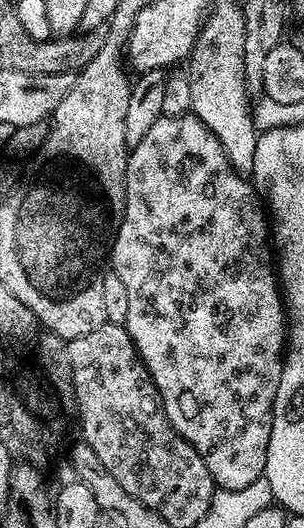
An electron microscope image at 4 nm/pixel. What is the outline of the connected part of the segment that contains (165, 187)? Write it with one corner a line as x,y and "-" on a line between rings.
193,113
181,114
175,118
160,116
140,144
136,144
126,160
126,207
122,213
122,223
112,247
112,272
120,276
128,291
128,320
125,328
138,348
138,354
152,376
158,395
162,397
162,407
176,432
208,464
208,472
214,477
215,487
223,490
245,492
254,481
266,473
268,460
268,440
272,436
274,401
276,388
280,388
280,372
284,347
288,342
288,319
284,309
284,299
276,277
276,258
272,253
272,230
268,225
268,214
263,199
254,188
253,181
247,180
234,169
220,140

